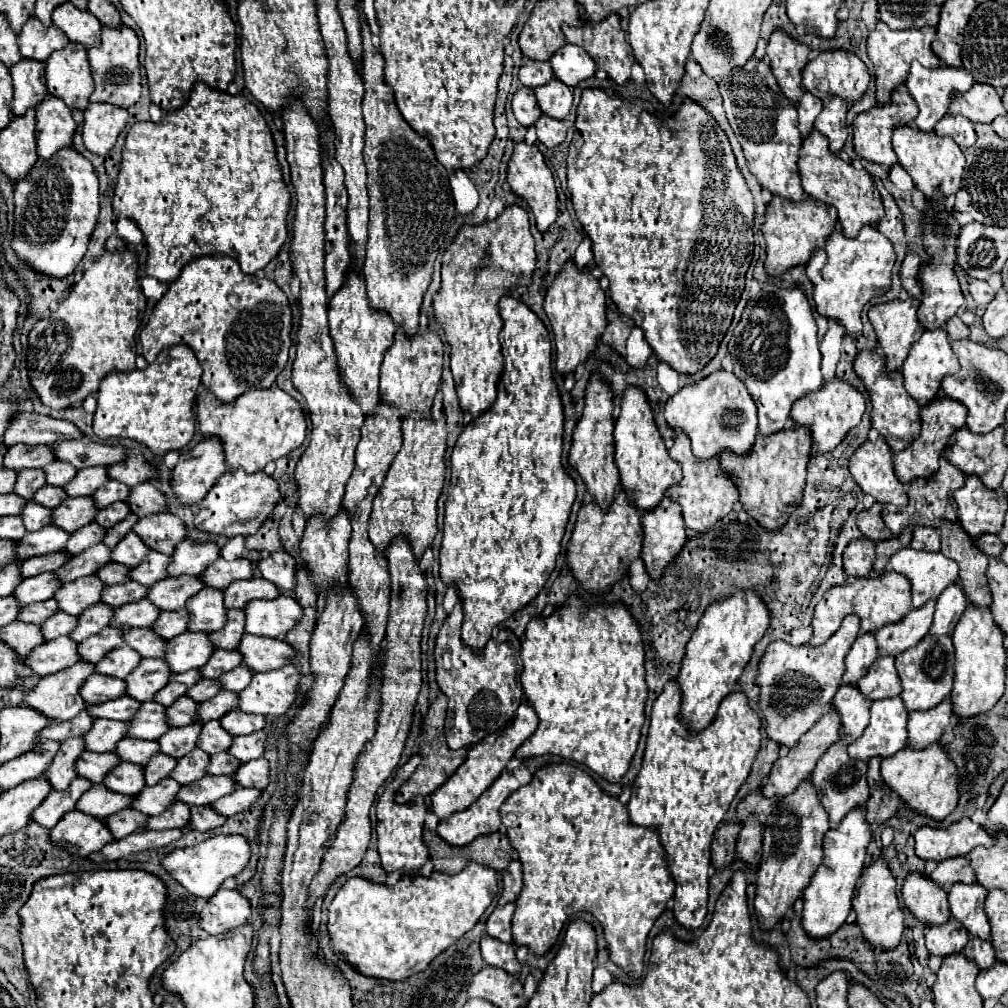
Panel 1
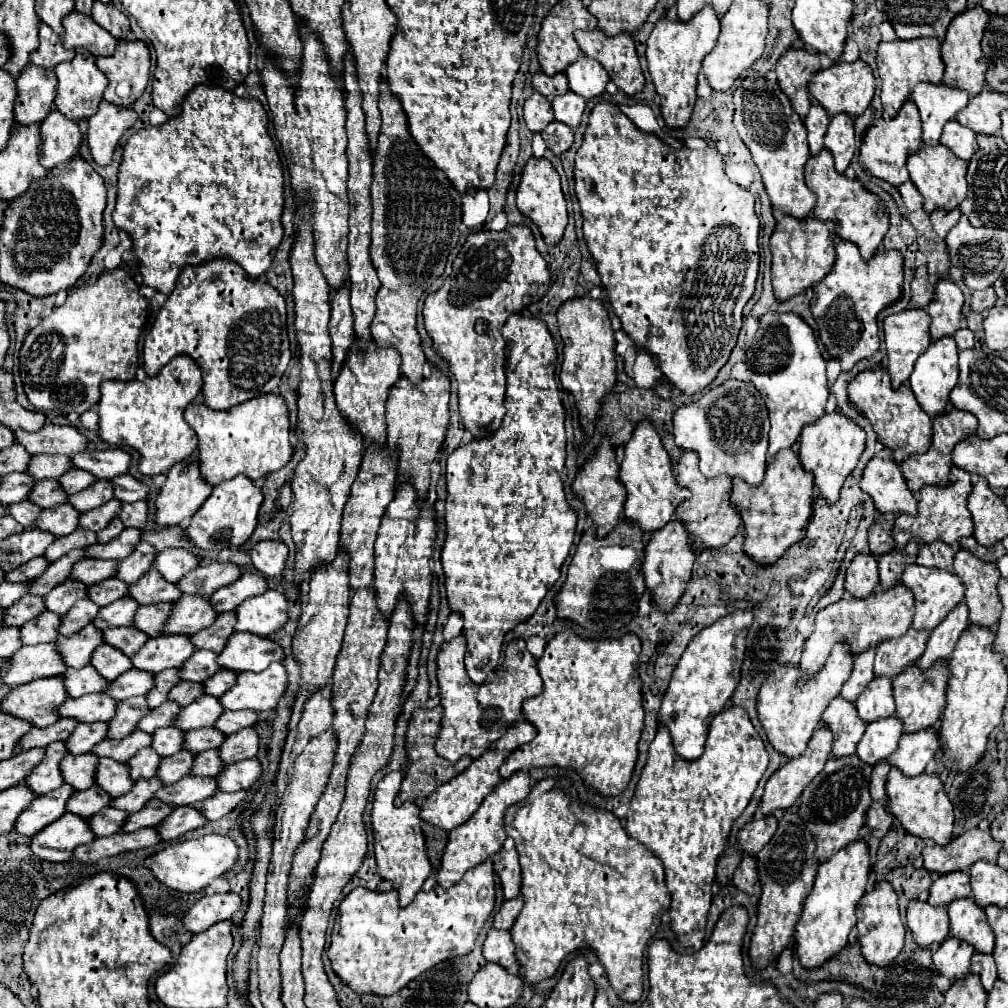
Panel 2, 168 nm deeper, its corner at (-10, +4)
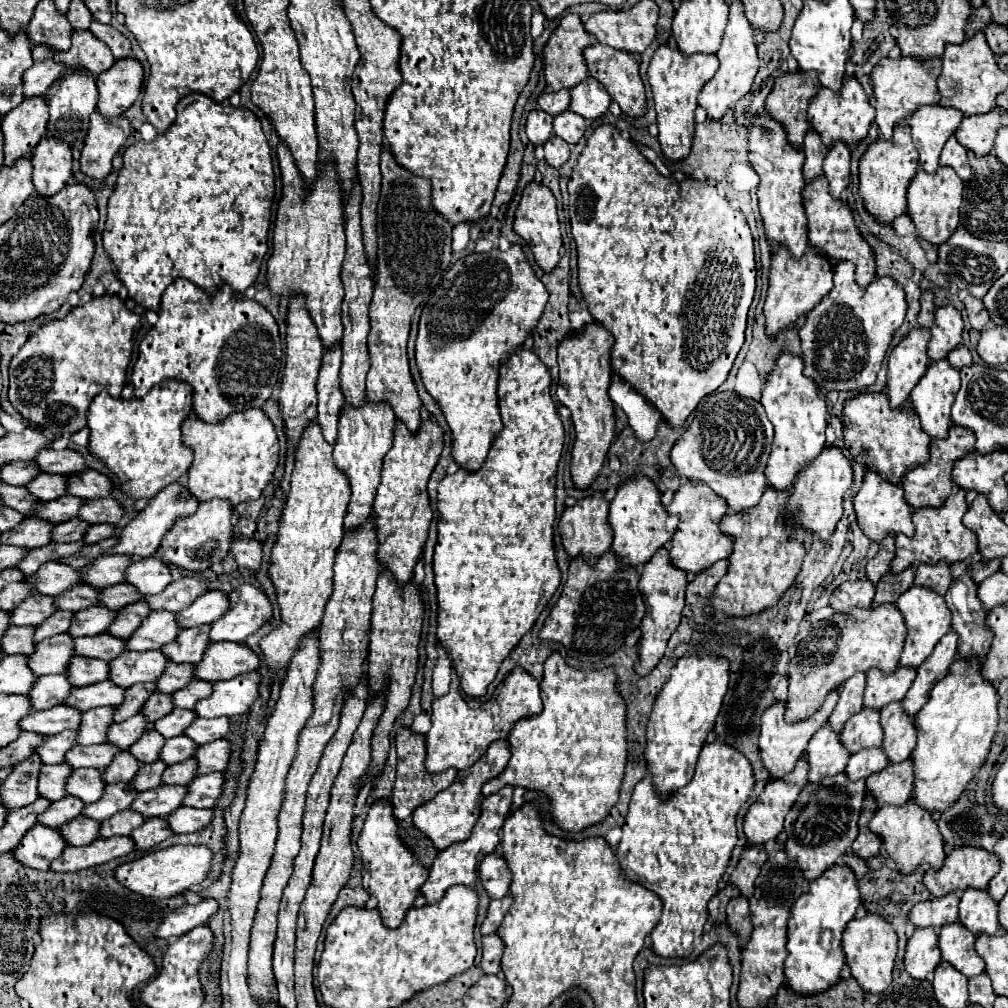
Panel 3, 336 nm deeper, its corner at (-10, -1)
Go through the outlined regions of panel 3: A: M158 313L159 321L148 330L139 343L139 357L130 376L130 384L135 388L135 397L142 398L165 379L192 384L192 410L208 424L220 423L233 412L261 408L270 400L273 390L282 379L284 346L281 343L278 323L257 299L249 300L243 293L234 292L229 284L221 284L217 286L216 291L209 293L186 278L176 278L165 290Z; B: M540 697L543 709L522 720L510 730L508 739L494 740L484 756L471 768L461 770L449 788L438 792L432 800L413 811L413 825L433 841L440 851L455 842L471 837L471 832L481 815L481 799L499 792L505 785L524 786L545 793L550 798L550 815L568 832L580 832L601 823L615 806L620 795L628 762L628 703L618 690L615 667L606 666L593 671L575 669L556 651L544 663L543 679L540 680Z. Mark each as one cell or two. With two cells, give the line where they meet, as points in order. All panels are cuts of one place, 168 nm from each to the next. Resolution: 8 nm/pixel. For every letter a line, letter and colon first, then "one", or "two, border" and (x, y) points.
A: one
B: two, border (508, 739), (510, 757), (504, 770), (489, 779), (481, 787), (483, 797)

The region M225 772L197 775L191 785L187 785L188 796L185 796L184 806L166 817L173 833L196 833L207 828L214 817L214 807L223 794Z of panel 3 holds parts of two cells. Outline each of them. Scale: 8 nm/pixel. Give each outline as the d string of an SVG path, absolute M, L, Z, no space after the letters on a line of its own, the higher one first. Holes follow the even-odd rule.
M223 771L197 775L192 784L187 785L188 796L185 796L184 806L214 809L219 802L219 797L223 794L225 778Z
M181 806L176 812L166 817L173 833L196 833L207 828L214 817L214 809L193 808L192 806Z

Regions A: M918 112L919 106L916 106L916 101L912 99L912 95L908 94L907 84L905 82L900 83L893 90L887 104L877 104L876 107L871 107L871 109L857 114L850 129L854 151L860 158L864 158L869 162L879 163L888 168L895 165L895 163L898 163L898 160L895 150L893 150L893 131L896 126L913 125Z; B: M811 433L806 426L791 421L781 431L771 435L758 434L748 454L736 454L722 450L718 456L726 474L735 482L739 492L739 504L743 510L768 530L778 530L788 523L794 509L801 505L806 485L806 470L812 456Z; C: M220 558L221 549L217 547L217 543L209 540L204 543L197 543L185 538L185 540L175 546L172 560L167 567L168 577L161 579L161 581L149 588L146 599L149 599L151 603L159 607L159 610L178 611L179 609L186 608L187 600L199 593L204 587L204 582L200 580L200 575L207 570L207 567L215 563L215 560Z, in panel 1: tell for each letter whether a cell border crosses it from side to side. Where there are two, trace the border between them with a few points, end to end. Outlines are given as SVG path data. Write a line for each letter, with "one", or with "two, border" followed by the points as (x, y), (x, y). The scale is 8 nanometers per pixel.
A: one
B: one
C: two, border (168, 576), (178, 576), (181, 574), (199, 576)

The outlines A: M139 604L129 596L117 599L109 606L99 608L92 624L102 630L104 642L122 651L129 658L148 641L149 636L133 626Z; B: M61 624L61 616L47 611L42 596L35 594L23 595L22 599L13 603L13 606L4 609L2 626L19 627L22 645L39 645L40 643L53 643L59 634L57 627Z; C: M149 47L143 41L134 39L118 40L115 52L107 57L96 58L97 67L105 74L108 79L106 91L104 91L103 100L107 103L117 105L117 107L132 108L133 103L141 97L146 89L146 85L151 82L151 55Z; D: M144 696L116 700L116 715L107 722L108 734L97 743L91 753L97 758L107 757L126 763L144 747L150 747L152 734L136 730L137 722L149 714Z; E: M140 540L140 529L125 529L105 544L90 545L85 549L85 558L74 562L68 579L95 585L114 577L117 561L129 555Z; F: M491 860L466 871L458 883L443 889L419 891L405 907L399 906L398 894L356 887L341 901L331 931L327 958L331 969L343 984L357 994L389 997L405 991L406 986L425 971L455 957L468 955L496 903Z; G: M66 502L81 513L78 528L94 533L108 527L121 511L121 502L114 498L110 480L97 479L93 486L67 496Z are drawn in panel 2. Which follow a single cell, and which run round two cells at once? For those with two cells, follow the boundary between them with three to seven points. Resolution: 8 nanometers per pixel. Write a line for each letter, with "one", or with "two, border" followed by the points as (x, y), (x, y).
A: two, border (132, 626), (113, 626), (102, 630)
B: two, border (46, 610), (30, 618), (20, 628)
C: one
D: two, border (135, 730), (119, 739), (106, 738)
E: two, border (85, 558), (113, 559), (116, 561)
F: one
G: two, border (113, 498), (97, 506), (81, 513)

